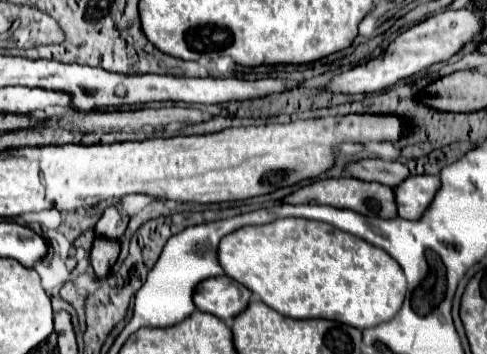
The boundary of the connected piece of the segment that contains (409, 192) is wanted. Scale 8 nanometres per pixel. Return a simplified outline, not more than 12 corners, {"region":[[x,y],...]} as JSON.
{"region":[[415,175],[395,187],[399,217],[423,217],[441,187],[437,175]]}

